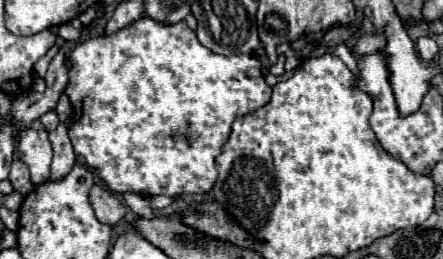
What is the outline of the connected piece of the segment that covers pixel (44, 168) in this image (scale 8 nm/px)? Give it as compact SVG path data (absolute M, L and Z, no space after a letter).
M33 128L21 130L17 140L17 154L29 166L30 179L34 185L49 179L53 148L47 132Z

